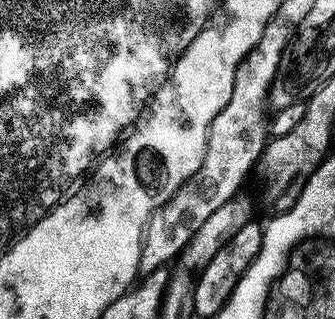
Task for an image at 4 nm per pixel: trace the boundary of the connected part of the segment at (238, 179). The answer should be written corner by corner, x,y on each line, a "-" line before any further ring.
265,21
258,44
254,44
252,51
240,61
226,108
222,108
222,112
218,112
218,116
214,116
214,120
208,125
208,143
202,168
198,168
198,172
194,172
194,176
190,176
190,180
186,180
186,184
176,190
175,196
154,211
144,227
144,240
140,244
141,275
153,274
179,258
194,232
202,228
205,220
217,208
222,208
226,200
241,193
240,185
255,171
256,163
260,161
260,155
269,141
270,133
268,134
268,126
264,123
264,105
269,105
272,81
286,57
284,49
295,36
296,32
286,30
282,34
270,34
270,23

